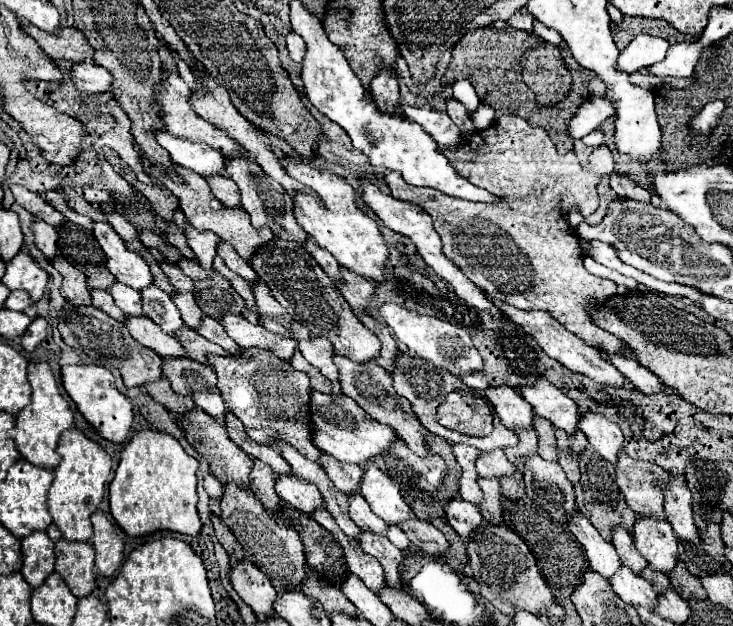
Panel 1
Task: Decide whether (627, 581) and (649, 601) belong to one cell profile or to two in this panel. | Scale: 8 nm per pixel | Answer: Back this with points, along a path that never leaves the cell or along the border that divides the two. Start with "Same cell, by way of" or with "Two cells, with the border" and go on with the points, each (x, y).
Same cell, by way of (647, 601)

